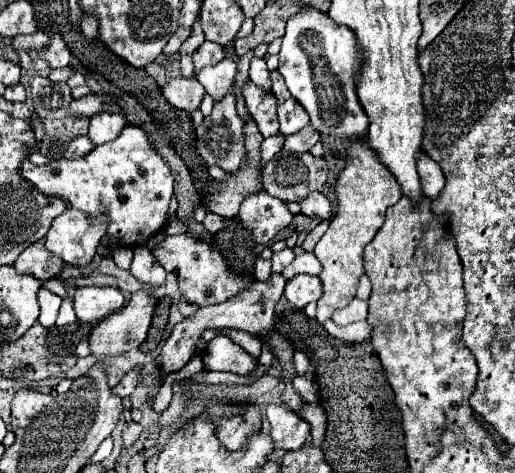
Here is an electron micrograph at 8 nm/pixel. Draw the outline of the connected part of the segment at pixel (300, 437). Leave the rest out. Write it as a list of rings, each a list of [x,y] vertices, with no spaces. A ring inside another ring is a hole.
[[[269,405],[267,419],[271,423],[271,437],[275,449],[295,451],[303,447],[311,429],[311,425],[305,419],[301,419],[297,413],[283,405]]]

